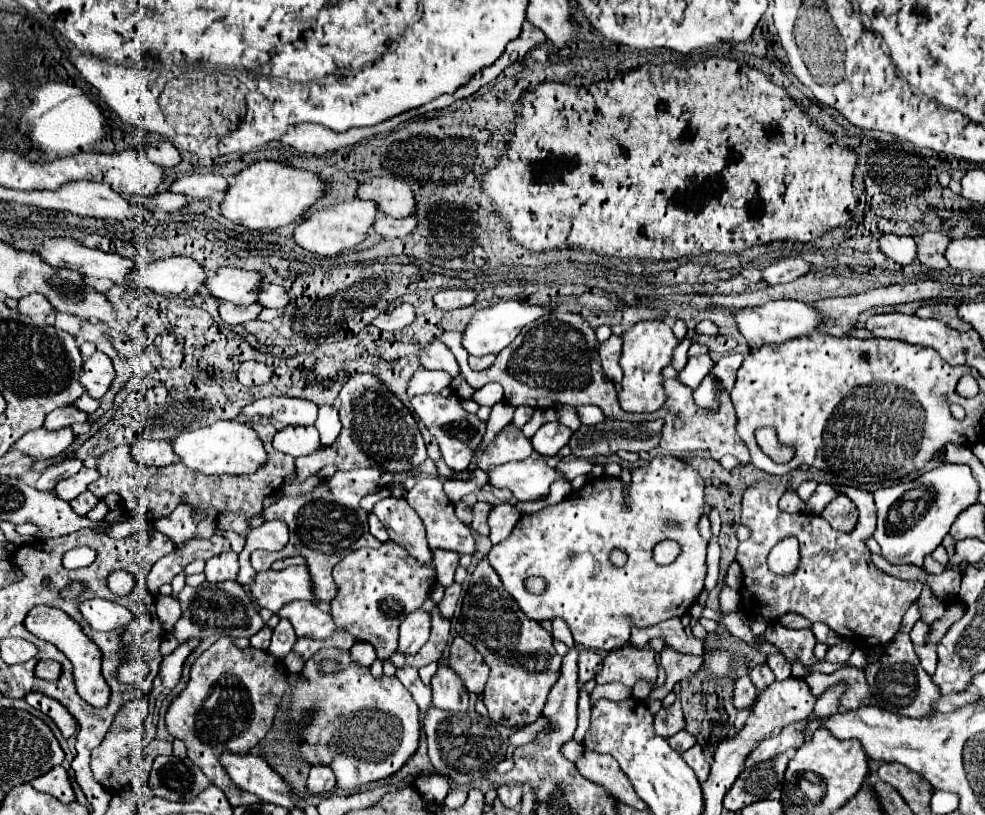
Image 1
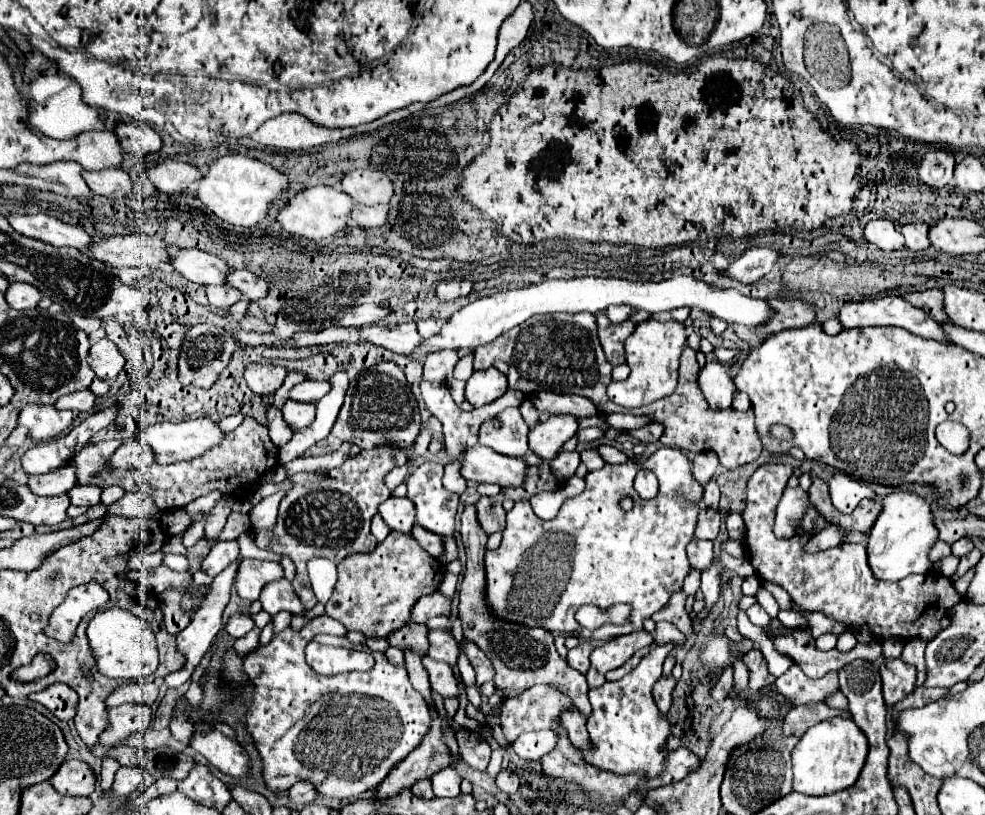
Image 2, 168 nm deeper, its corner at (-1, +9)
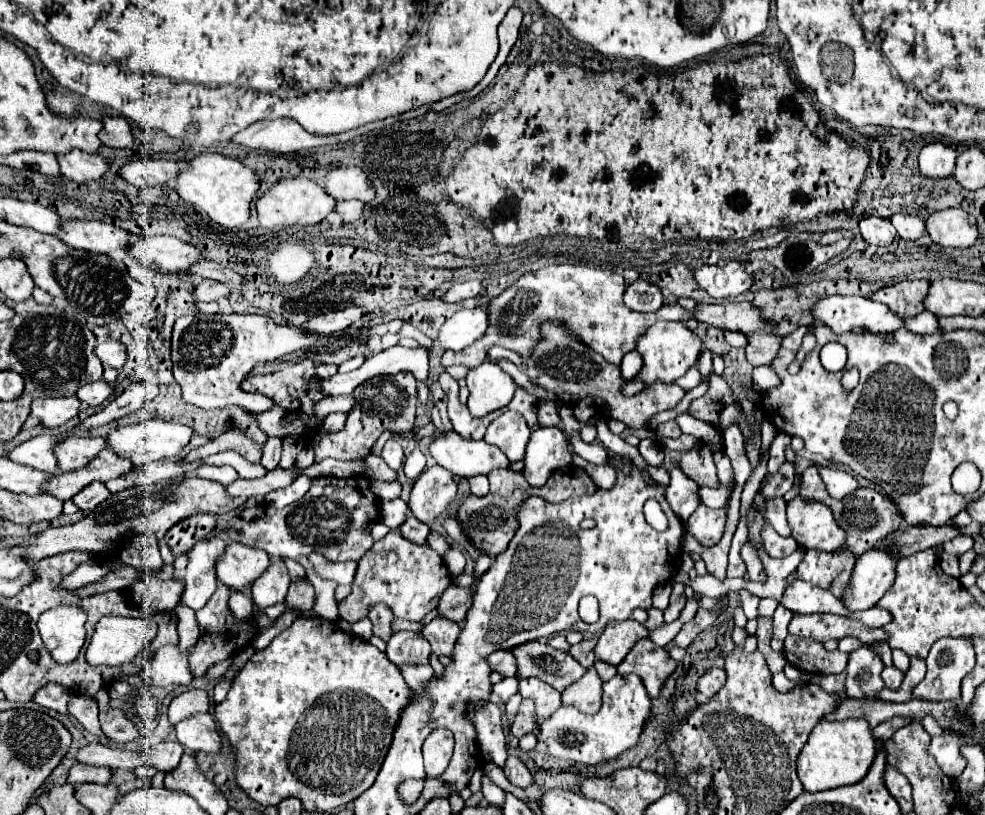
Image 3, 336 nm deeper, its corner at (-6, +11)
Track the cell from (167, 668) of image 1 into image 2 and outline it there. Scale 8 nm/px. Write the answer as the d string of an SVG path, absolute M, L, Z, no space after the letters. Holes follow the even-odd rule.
M237 562L229 564L229 566L227 566L227 568L219 574L219 576L215 576L215 578L213 578L213 582L211 582L211 594L209 594L209 596L207 596L207 600L201 604L201 608L195 612L195 616L193 616L191 624L189 624L183 632L179 632L179 634L177 634L177 650L185 654L187 664L185 664L185 668L183 668L183 670L179 670L179 672L171 672L171 674L167 674L167 676L165 676L165 684L167 684L169 688L179 688L181 684L189 682L193 668L195 668L195 666L199 664L199 660L205 656L205 652L209 650L209 646L211 646L211 642L215 640L217 632L221 630L221 626L223 626L221 616L223 616L223 610L225 610L225 606L227 606L227 602L229 602L229 590L233 588L235 572L237 572Z

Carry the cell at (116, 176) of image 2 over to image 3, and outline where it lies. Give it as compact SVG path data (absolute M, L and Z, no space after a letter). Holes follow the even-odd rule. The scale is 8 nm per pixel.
M82 150L58 154L58 162L60 162L60 172L78 184L96 182L104 178L106 172L110 170L110 164L100 154L84 154Z

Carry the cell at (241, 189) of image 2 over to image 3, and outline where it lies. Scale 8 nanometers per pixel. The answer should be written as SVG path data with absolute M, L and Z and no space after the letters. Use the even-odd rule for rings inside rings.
M202 154L190 162L190 168L180 172L176 192L190 204L200 206L214 222L224 228L238 228L250 218L250 204L260 188L260 178L254 170L234 158L222 154Z

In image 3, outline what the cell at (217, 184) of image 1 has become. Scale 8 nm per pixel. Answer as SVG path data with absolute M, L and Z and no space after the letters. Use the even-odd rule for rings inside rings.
M148 158L148 160L136 160L126 164L120 170L122 178L130 184L144 188L144 186L166 186L170 180L174 180L180 170L178 164L166 158Z

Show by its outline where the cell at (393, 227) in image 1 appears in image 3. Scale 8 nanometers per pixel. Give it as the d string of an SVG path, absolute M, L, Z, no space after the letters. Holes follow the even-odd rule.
M350 200L350 202L338 202L336 204L336 212L342 216L342 220L348 222L356 222L358 218L364 216L364 208L366 204L360 200Z

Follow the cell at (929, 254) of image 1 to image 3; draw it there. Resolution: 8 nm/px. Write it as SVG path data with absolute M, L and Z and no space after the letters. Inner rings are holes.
M894 214L894 216L890 216L890 222L898 230L898 236L904 240L918 240L926 234L926 224L918 216Z

